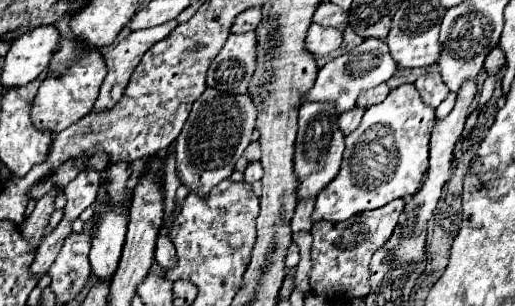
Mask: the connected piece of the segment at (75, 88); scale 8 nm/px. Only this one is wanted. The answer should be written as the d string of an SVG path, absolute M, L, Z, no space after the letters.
M63 39L61 49L51 59L49 73L33 99L33 105L31 105L33 125L43 131L59 133L67 129L71 123L79 121L83 115L87 115L93 109L93 103L99 95L99 87L105 75L107 75L107 65L103 63L103 55L99 51L81 47L75 41Z

